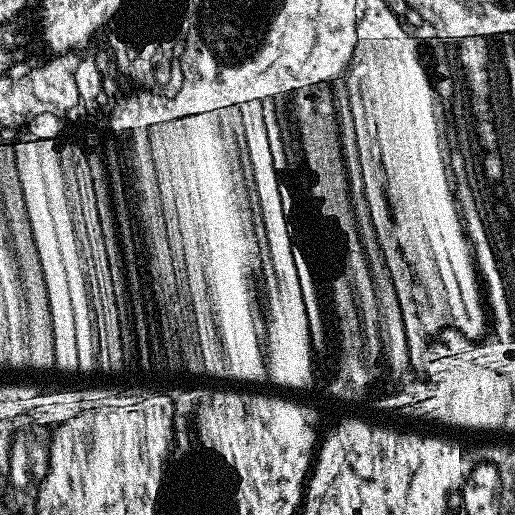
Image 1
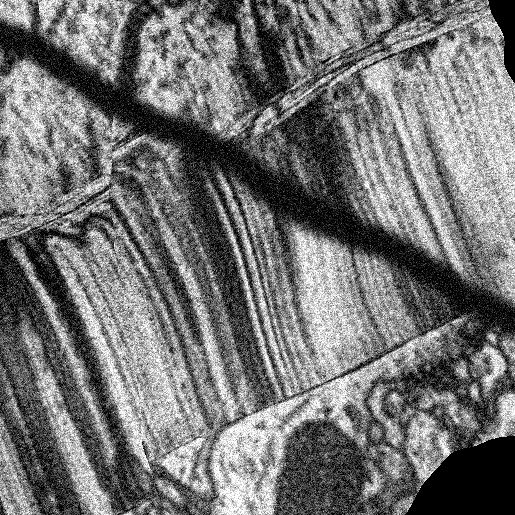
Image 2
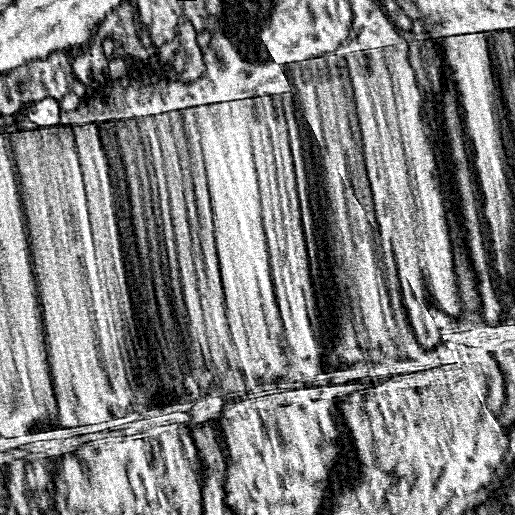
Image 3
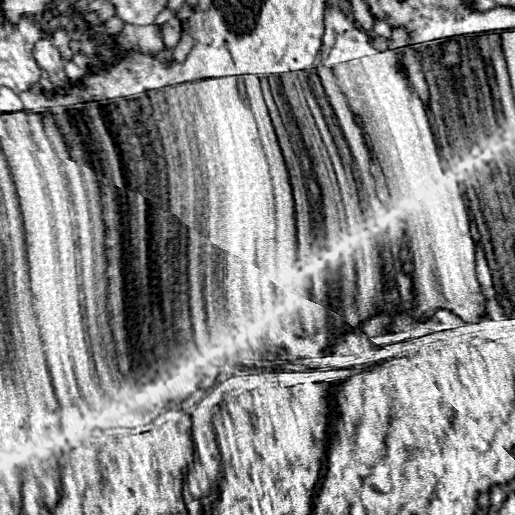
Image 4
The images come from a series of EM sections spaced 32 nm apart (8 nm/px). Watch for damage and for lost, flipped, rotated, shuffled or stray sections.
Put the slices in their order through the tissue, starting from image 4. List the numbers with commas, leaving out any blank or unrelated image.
4, 1, 2, 3

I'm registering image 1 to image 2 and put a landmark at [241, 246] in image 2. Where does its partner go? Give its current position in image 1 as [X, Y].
[295, 266]

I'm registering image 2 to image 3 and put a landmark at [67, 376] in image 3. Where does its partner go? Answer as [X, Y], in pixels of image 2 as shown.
[407, 113]

